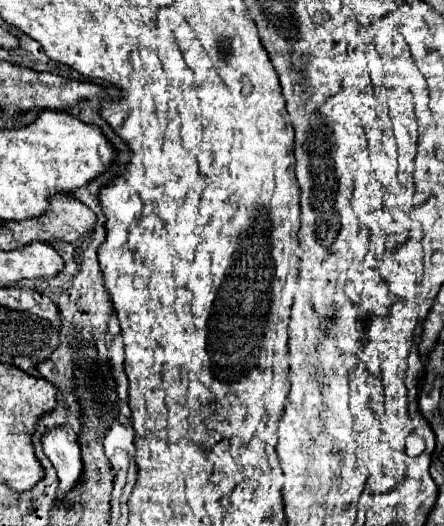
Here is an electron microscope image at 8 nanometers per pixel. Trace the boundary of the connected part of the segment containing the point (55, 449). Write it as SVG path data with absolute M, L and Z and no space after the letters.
M71 424L47 432L43 436L43 452L55 466L59 476L59 494L65 496L81 482L83 476L81 446L77 442L77 434L71 428Z

